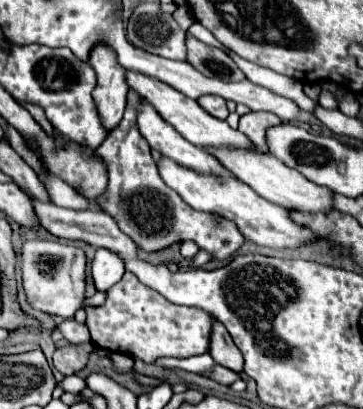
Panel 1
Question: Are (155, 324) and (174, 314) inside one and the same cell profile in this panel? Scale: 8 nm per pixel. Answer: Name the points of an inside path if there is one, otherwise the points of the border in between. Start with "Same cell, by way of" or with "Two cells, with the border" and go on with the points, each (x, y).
Same cell, by way of (159, 309)

